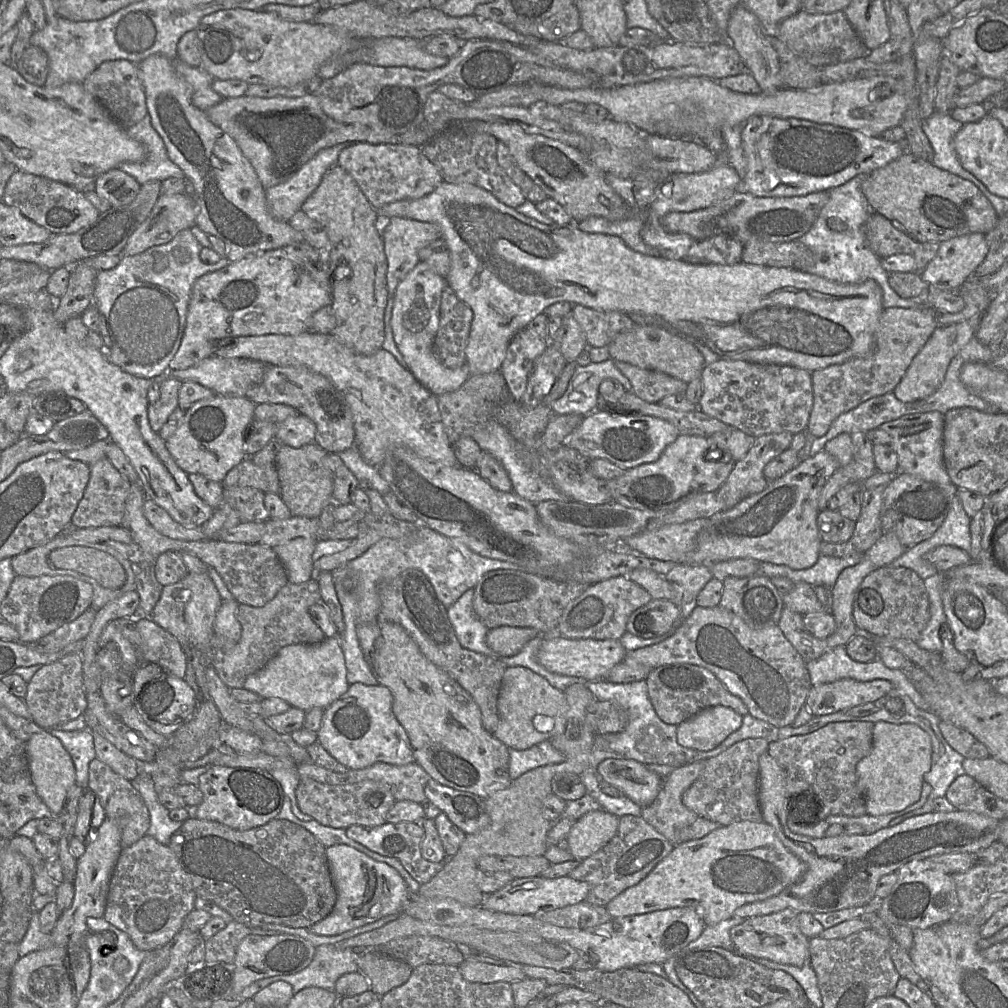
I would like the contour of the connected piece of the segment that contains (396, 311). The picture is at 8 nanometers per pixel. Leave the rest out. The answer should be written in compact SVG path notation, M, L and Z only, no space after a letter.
M419 261L398 284L391 317L393 337L406 367L435 396L456 391L471 375L467 363L459 368L448 368L432 351L439 328L441 296L446 286L446 278L437 274L426 262Z

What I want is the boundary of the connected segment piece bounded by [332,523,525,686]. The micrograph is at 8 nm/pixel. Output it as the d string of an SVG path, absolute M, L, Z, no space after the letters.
M418 523L417 529L405 537L380 539L361 556L332 571L345 623L345 630L338 637L345 658L346 679L350 685L362 683L375 686L378 684L365 661L356 627L359 624L376 622L379 619L381 608L379 587L382 582L391 580L411 568L420 570L428 578L439 600L447 609L463 593L473 589L486 573L494 570L524 572L525 569L512 562L481 556L470 550L460 540L444 536L422 523Z

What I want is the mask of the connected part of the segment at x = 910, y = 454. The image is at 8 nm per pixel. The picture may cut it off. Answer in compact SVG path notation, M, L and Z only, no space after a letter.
M938 411L904 415L880 425L891 436L890 446L898 457L900 472L905 472L927 482L947 484L951 479L943 461L944 415Z

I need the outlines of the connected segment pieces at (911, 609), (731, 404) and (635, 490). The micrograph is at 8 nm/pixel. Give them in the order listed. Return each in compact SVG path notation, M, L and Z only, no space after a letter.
M884 566L868 574L854 594L852 617L860 633L871 638L900 638L916 641L930 619L924 581L904 567Z
M721 357L705 364L698 409L752 437L807 429L813 406L811 373L790 365L759 364Z
M679 434L656 461L627 469L620 477L607 481L612 501L639 510L672 510L696 494L717 491L727 480L736 462L732 459L715 461L711 455L707 457L709 450L709 437Z

